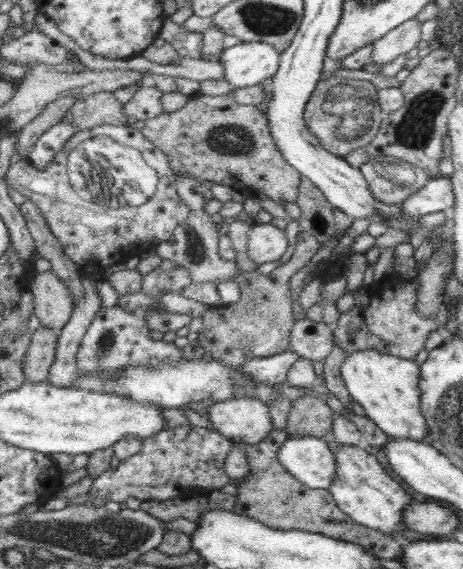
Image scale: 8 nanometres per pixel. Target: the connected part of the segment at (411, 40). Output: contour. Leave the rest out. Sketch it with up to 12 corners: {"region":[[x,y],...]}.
{"region":[[415,17],[375,40],[369,63],[385,65],[422,40]]}

